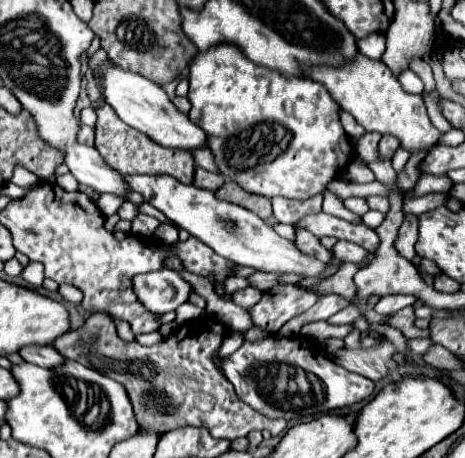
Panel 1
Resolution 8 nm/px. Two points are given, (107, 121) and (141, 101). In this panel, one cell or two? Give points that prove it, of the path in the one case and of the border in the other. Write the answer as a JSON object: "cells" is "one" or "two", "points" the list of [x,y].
{"cells":"two","points":[[106,104],[114,108],[117,116],[124,123],[137,129],[140,133],[144,133],[152,141],[170,149],[181,149],[192,154]]}

